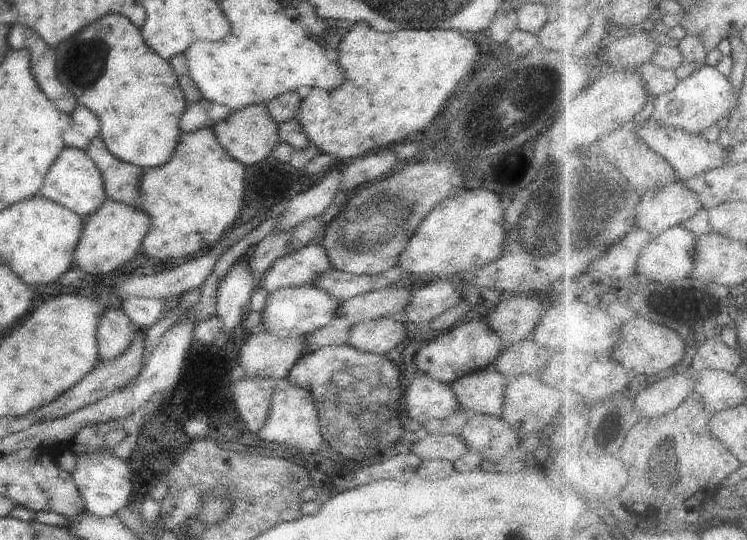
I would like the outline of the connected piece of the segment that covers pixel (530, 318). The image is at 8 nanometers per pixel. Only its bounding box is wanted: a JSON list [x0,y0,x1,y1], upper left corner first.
[484,294,546,347]

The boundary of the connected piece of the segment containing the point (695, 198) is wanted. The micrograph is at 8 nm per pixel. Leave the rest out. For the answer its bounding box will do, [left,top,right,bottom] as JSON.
[638,180,708,236]

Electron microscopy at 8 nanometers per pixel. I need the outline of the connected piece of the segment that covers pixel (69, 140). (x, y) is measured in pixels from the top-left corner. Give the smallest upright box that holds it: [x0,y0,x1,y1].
[64,105,100,151]

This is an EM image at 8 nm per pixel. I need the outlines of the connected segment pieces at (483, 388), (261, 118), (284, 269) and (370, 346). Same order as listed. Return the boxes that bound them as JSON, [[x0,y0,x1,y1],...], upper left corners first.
[[450,366,506,419],[213,104,281,168],[260,243,337,294],[347,317,406,355]]

